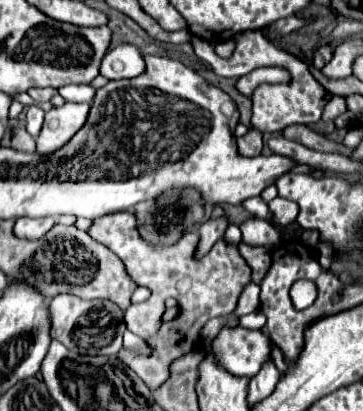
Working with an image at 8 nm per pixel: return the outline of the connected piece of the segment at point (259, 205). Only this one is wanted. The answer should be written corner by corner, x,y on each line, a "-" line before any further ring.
250,198
250,200
246,200
242,206
244,206
250,214
254,214
254,216
264,218
264,220
270,220
270,210
268,210
266,202
254,202
254,200
256,200
256,198

